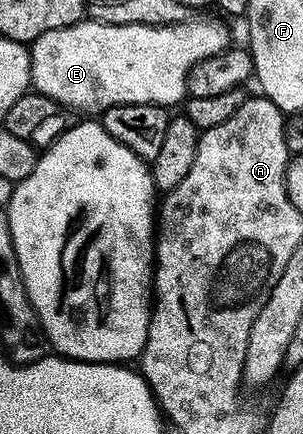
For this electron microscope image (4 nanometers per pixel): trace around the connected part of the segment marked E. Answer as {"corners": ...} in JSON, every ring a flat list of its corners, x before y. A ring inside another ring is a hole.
{"corners":[[83,20,72,24,68,28,56,28,52,32,44,32,44,36,37,38,29,47,31,60,30,81,33,89,39,94,56,100,61,106,67,107,74,112,77,112,77,110,95,110,95,112,101,112,107,110,110,106,119,106,120,104,152,104,153,106,173,107,173,102,179,101,181,103,187,97,186,78,190,75,191,68,196,64,200,64,200,60,204,60,208,56,216,56,221,50,227,49,232,42,230,30,224,23,194,21,187,20,180,24,172,24,171,26,141,26,140,24,105,26,93,20]]}

